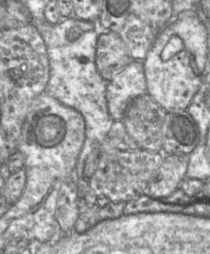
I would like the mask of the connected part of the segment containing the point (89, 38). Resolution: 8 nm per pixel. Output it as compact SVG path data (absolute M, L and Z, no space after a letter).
M62 20L53 25L48 22L44 22L44 25L37 24L37 30L44 40L49 59L50 74L46 92L62 104L80 112L85 120L85 141L75 167L75 179L81 193L82 189L89 188L89 180L83 175L86 159L99 146L101 139L103 142L114 120L108 112L108 81L103 79L95 64L100 29L83 32L77 39L69 40L67 32L72 27L70 24L62 24Z

